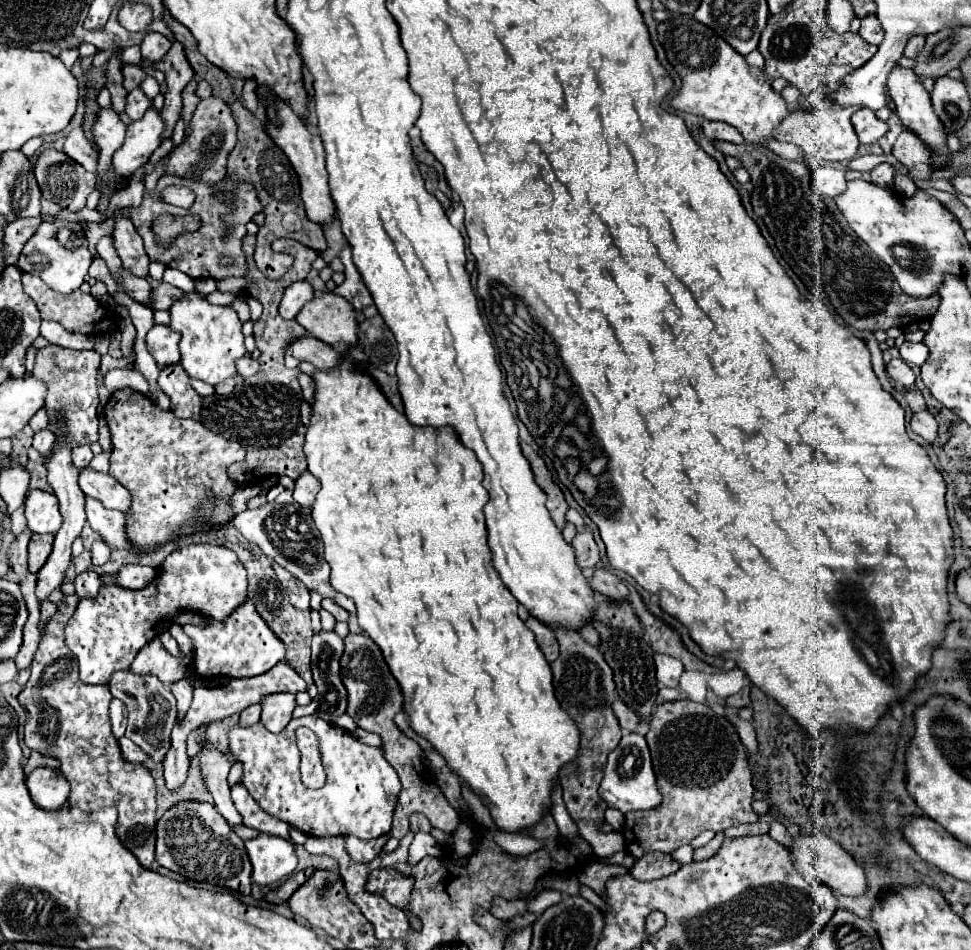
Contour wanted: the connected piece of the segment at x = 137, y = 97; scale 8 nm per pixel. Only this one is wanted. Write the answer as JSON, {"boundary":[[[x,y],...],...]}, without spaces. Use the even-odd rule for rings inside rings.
{"boundary":[[[137,88],[133,92],[129,92],[126,97],[127,103],[125,106],[125,114],[131,120],[139,120],[143,116],[143,112],[147,108],[151,108],[151,100],[147,100],[147,96]]]}

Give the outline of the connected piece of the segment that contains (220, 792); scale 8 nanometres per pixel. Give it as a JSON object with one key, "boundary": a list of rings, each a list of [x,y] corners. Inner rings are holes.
{"boundary":[[[207,726],[197,728],[197,738],[199,738],[199,764],[201,764],[201,776],[205,780],[205,786],[209,790],[209,794],[213,796],[213,804],[219,810],[219,814],[231,824],[231,826],[239,826],[241,818],[239,812],[229,796],[229,786],[227,786],[227,774],[229,768],[233,764],[231,756],[227,756],[225,752],[217,750],[217,748],[209,748],[209,738],[205,736]]]}

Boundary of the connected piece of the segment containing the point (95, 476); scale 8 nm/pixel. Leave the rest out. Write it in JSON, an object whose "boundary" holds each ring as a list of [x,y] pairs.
{"boundary":[[[83,468],[79,472],[79,488],[85,496],[99,500],[105,508],[113,508],[119,512],[129,512],[131,508],[129,490],[125,490],[109,474],[97,472],[93,468]]]}

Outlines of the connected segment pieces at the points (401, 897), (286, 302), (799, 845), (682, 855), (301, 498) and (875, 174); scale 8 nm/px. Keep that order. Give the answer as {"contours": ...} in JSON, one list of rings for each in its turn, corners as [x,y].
{"contours":[[[[379,868],[369,874],[365,888],[367,888],[367,892],[383,894],[391,906],[405,910],[407,918],[411,920],[411,930],[419,932],[419,920],[415,920],[415,914],[409,910],[409,896],[413,890],[411,876],[405,876],[403,872],[399,872],[395,868]]],[[[299,280],[295,284],[291,284],[285,294],[283,294],[283,300],[281,300],[281,306],[279,306],[279,314],[287,320],[295,318],[299,314],[299,310],[303,308],[303,304],[307,304],[311,298],[313,298],[313,286],[307,282],[307,280]]],[[[795,834],[793,838],[795,838],[795,846],[791,848],[791,856],[799,872],[813,872],[819,882],[823,882],[825,886],[833,888],[843,896],[863,896],[867,892],[867,878],[863,866],[851,854],[847,854],[835,840],[823,834],[819,836]]],[[[687,844],[687,846],[677,848],[677,850],[673,852],[673,858],[679,860],[681,864],[689,864],[689,862],[693,862],[693,846]]],[[[303,472],[303,476],[299,476],[299,480],[295,480],[295,490],[293,490],[293,498],[295,502],[299,502],[301,506],[311,506],[317,492],[319,492],[321,484],[319,480],[311,474],[311,472]]],[[[883,162],[883,164],[875,166],[869,172],[869,176],[871,176],[871,182],[873,184],[879,184],[881,188],[893,188],[893,168],[889,164]]]]}

